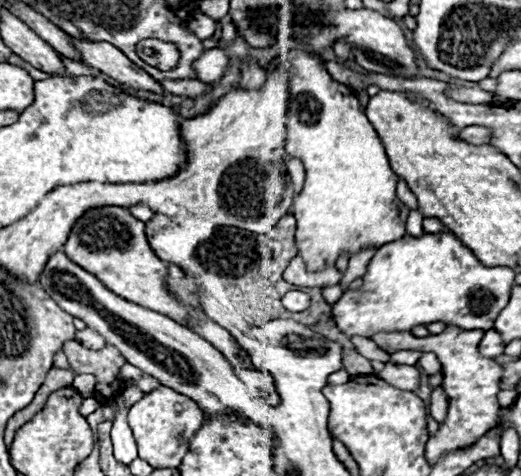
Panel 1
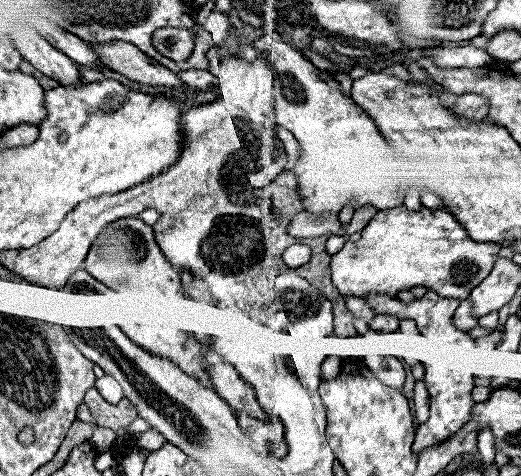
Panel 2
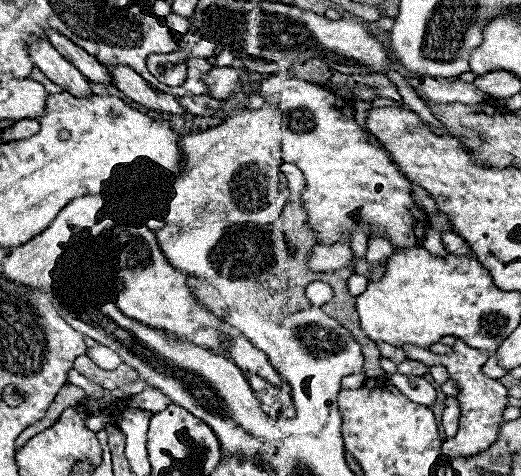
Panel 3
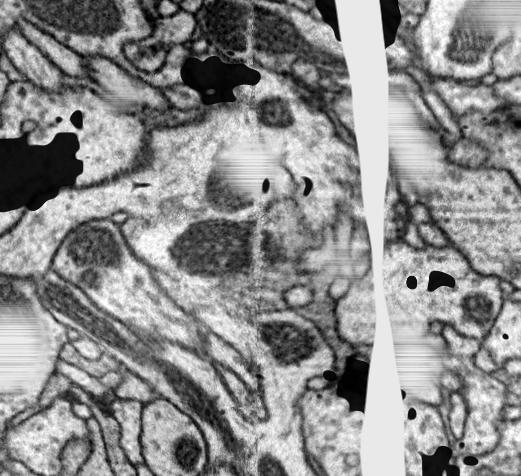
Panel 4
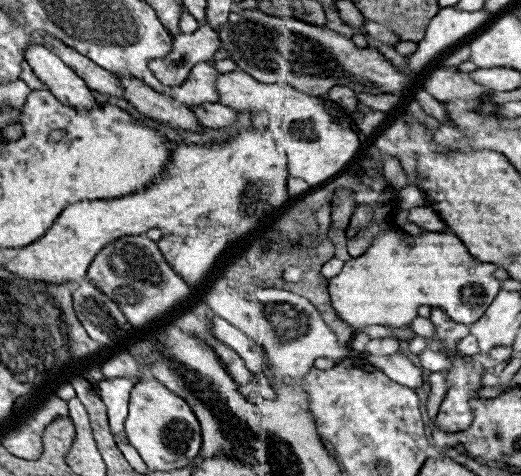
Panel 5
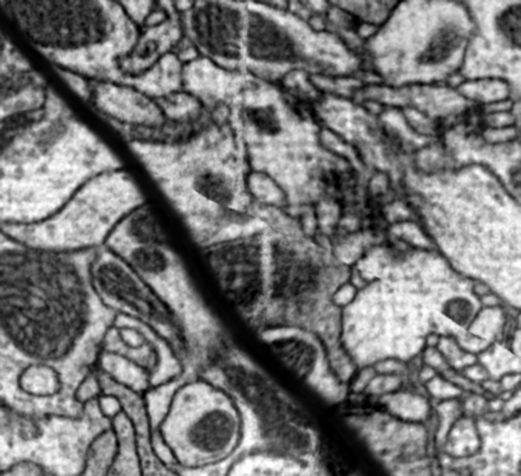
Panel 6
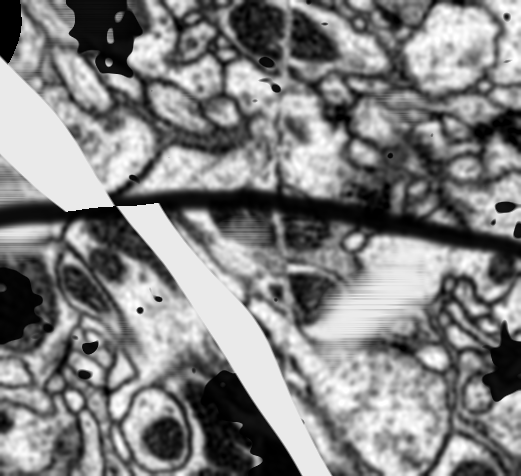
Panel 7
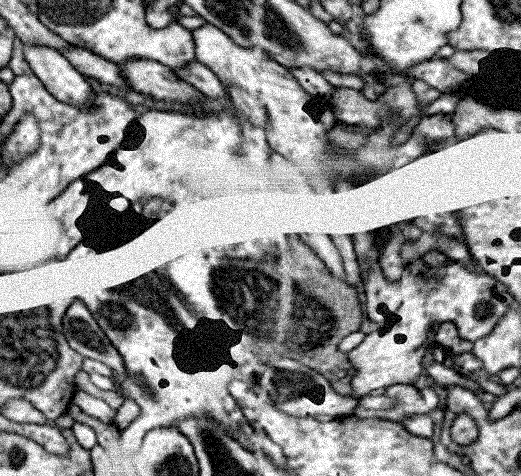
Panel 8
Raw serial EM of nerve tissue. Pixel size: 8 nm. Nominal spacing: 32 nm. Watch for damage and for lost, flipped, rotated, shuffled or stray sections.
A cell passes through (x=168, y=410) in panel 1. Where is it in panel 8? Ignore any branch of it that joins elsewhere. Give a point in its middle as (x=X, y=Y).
(x=169, y=468)

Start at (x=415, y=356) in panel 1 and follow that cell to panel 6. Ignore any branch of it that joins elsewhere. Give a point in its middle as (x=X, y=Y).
(x=378, y=385)

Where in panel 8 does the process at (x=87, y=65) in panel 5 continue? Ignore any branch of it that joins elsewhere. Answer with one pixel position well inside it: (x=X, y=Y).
(x=87, y=62)

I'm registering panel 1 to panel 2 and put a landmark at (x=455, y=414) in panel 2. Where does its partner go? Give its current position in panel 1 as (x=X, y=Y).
(x=477, y=418)

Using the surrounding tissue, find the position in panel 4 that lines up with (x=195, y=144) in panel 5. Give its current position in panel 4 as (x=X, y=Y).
(x=168, y=130)

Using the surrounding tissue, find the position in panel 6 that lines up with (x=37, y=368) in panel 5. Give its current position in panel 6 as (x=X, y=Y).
(x=45, y=337)

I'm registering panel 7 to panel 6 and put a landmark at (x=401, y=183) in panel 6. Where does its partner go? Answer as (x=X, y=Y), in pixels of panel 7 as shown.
(x=440, y=190)

